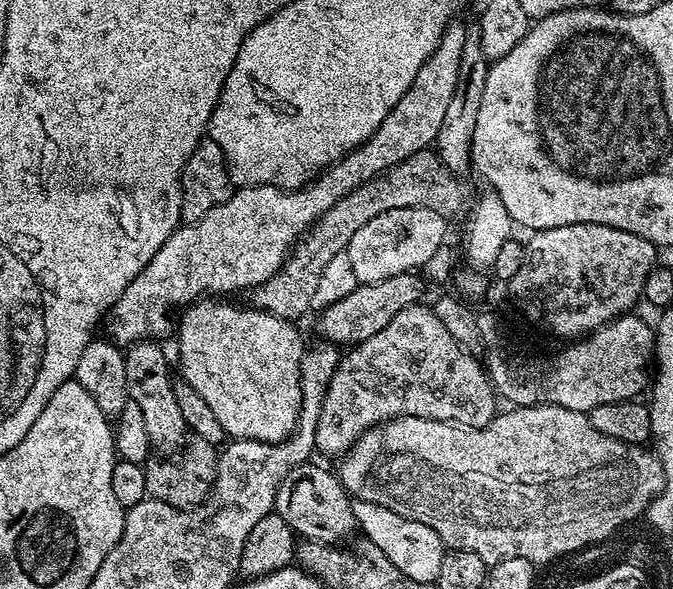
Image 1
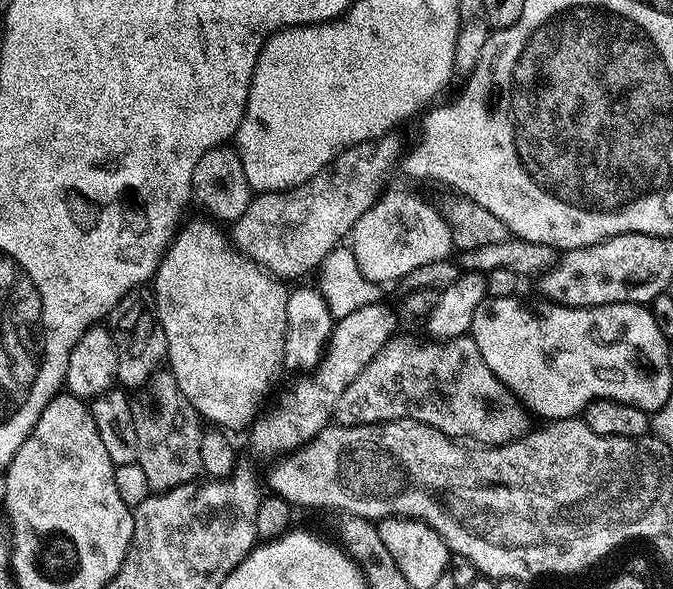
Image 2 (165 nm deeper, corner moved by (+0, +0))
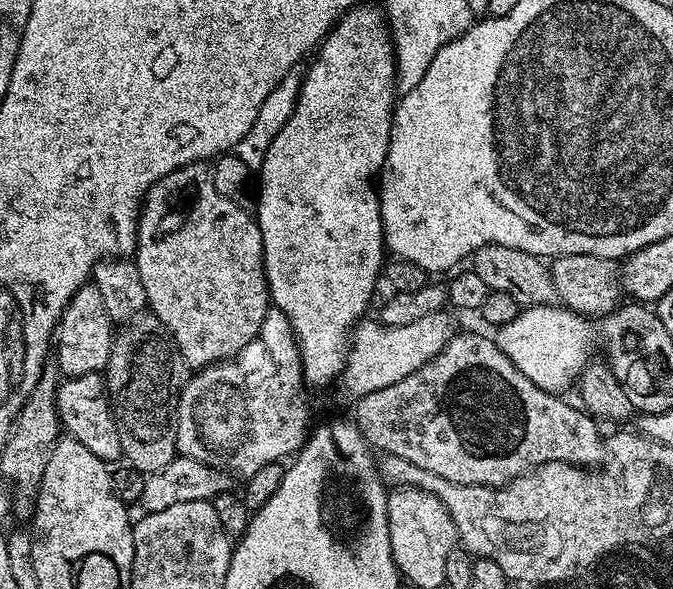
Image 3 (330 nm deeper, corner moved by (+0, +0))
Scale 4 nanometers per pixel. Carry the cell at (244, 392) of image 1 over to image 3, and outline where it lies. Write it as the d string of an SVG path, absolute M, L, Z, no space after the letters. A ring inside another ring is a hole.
M207 163L182 166L152 185L136 225L134 259L146 286L148 308L170 330L189 369L232 359L260 333L270 307L262 234L249 209L234 206L230 198L218 194Z

